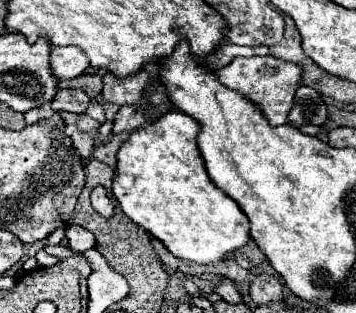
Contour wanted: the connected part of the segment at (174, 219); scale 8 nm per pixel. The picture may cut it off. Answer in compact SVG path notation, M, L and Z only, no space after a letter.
M173 110L151 126L135 130L117 152L113 196L121 210L159 238L171 254L197 264L213 264L247 246L249 218L209 178L197 148L199 128L191 116Z

